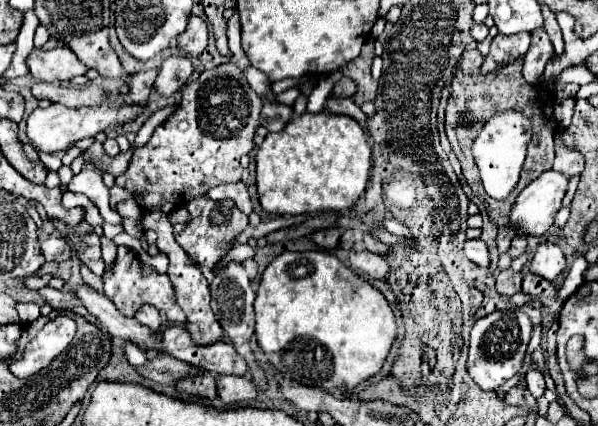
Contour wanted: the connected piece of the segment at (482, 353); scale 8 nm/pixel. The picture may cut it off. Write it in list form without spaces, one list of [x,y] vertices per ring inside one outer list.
[[[519,308],[497,310],[475,322],[469,346],[469,374],[471,378],[475,378],[481,390],[499,390],[507,380],[511,380],[521,370],[531,330],[533,324],[529,316]]]

